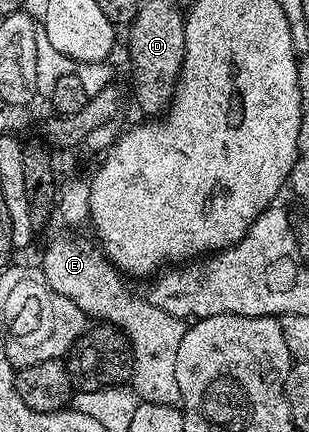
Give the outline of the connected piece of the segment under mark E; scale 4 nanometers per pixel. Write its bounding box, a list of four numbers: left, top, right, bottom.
[41,235,188,406]

